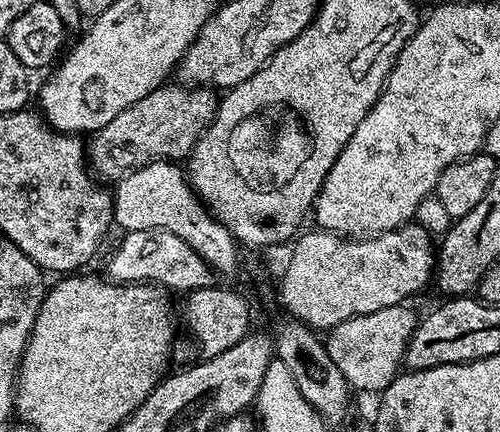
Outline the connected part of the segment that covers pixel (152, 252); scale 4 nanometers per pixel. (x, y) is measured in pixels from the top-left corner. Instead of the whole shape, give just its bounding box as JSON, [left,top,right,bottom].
[106,228,217,294]

